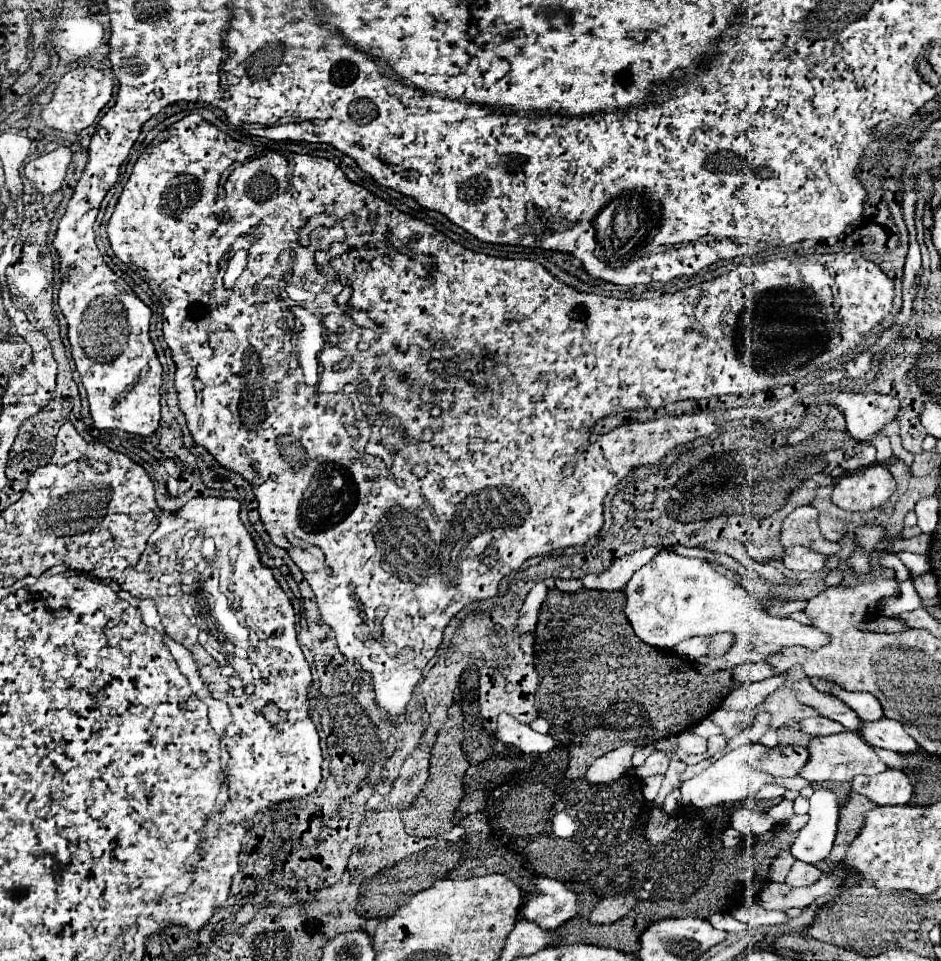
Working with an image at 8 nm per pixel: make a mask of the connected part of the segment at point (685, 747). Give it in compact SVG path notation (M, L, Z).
M684 732L676 736L678 747L689 754L706 754L708 742L706 738L698 736L694 732Z

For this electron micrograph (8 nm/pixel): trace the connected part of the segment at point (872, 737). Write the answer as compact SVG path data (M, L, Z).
M880 718L878 722L862 722L862 730L858 730L858 734L866 744L874 748L884 748L902 754L918 750L918 744L904 732L904 726L890 718Z

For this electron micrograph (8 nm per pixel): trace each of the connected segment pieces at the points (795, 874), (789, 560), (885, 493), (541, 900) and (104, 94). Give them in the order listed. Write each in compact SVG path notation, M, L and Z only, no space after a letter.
M794 862L794 866L790 868L790 872L786 876L786 884L790 884L790 886L810 886L810 884L818 882L820 876L822 876L822 872L818 868L814 868L812 864Z
M792 546L784 554L784 566L794 572L804 572L804 570L816 572L816 570L822 570L824 564L826 564L826 556L806 550L804 546Z
M872 464L842 476L832 490L832 502L848 512L868 512L882 506L894 490L896 482L888 466Z
M540 876L534 880L534 886L536 892L530 894L520 908L524 920L546 930L556 930L576 916L576 894L570 892L564 882Z
M78 66L60 80L52 102L42 110L42 120L60 132L80 132L96 120L100 110L110 102L114 90L114 78L109 72L96 70L92 66Z

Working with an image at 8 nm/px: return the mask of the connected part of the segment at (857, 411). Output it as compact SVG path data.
M838 392L828 398L828 404L838 408L846 420L846 428L856 440L870 440L886 422L898 414L898 400L882 394Z

